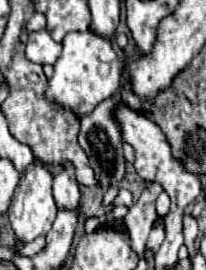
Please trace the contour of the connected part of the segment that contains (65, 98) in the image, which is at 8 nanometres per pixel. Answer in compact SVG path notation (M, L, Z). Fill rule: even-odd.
M90 30L66 34L62 46L64 50L54 64L54 74L48 78L44 94L48 100L54 100L56 106L82 118L90 114L102 100L118 94L122 82L122 66L116 58L116 52L112 50L112 44L106 38L92 34Z

